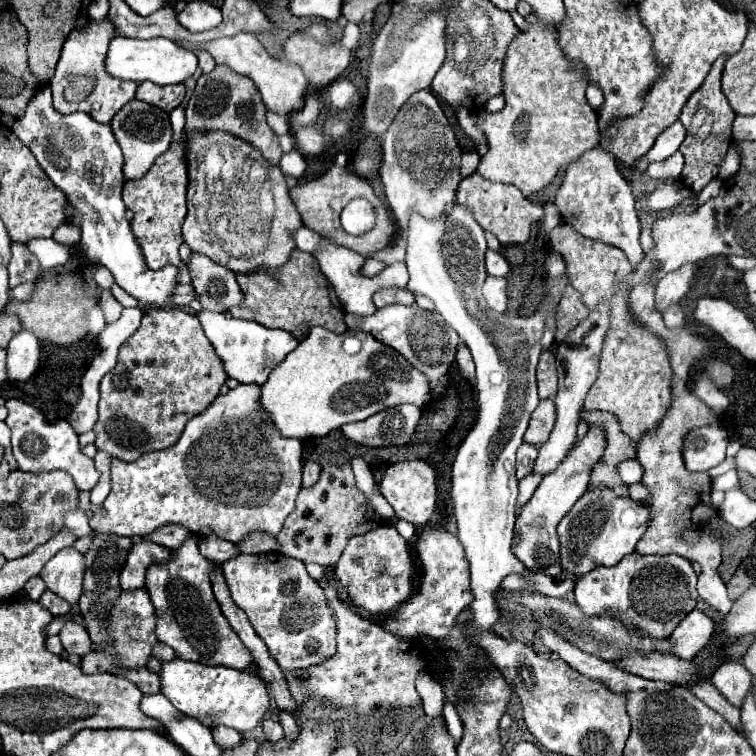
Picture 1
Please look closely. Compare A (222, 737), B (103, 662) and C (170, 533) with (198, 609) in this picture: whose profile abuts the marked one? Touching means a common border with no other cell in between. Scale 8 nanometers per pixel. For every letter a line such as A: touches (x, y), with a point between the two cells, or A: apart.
A: apart
B: touches (153, 612)
C: touches (182, 543)

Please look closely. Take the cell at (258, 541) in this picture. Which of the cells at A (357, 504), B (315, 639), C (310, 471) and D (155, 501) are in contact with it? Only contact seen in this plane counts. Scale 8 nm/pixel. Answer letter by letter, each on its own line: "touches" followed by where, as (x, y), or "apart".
A: touches (277, 543)
B: touches (256, 553)
C: apart
D: touches (254, 532)

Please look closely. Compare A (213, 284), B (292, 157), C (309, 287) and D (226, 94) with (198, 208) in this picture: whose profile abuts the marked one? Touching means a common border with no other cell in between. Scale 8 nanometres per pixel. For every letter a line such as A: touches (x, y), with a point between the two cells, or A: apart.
A: touches (214, 261)
B: touches (280, 171)
C: touches (271, 269)
D: touches (237, 137)

